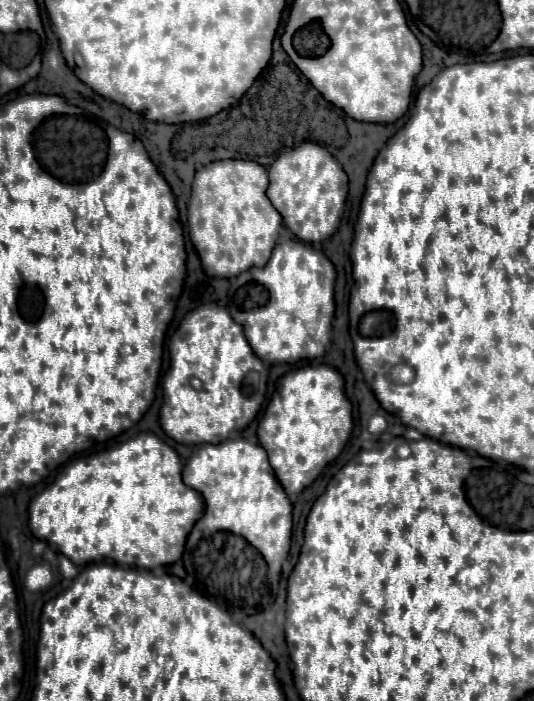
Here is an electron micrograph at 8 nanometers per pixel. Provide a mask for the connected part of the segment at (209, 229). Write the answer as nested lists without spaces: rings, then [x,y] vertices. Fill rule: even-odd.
[[[242,159],[214,161],[196,173],[188,201],[188,227],[190,227],[190,241],[194,243],[202,269],[208,277],[236,277],[242,271],[248,271],[252,267],[264,267],[268,263],[270,251],[276,243],[276,233],[282,225],[282,217],[268,201],[266,189],[268,189],[268,173],[262,165],[254,161],[242,161]]]

